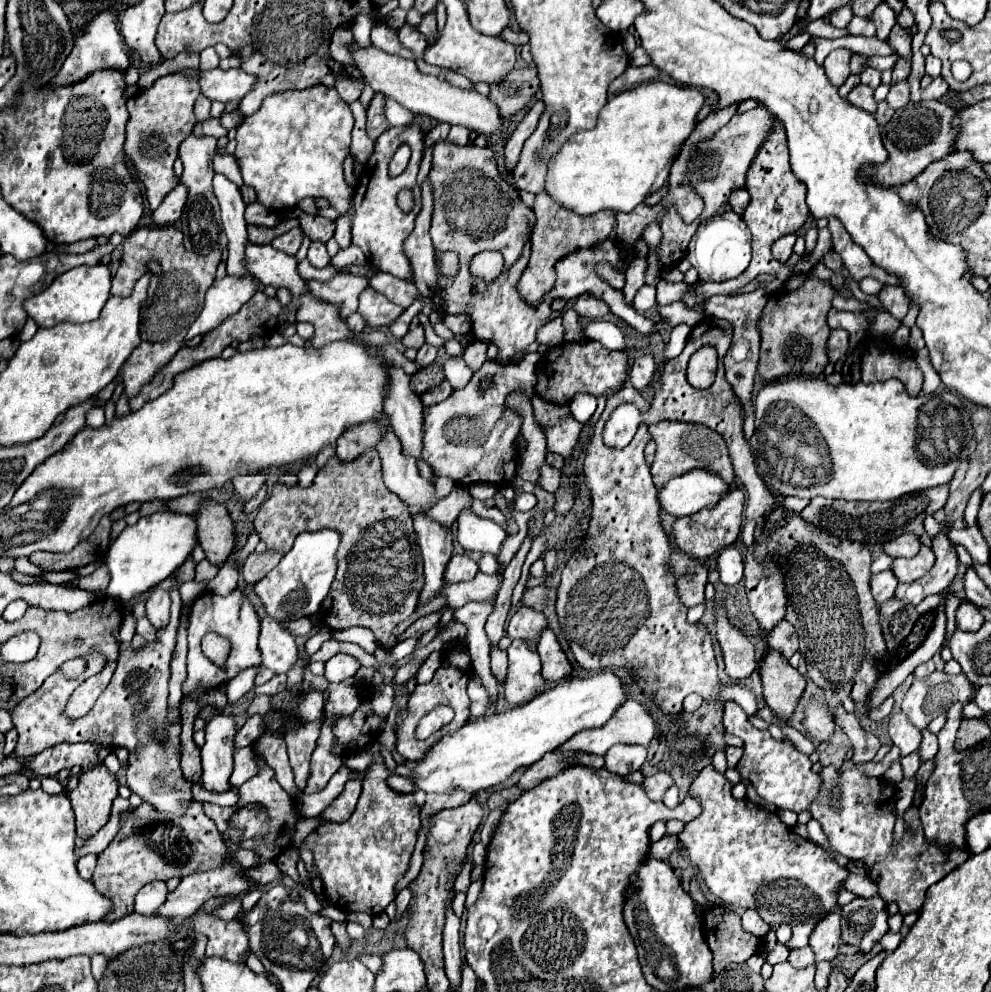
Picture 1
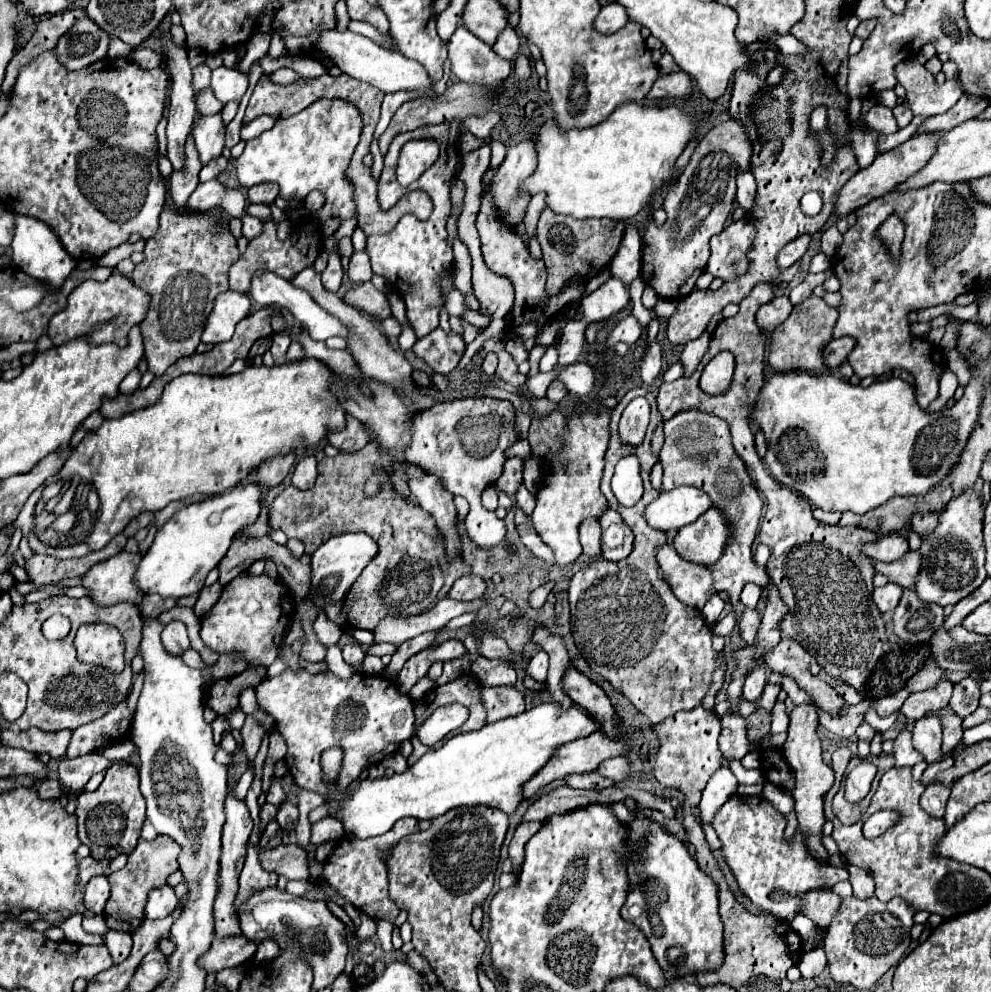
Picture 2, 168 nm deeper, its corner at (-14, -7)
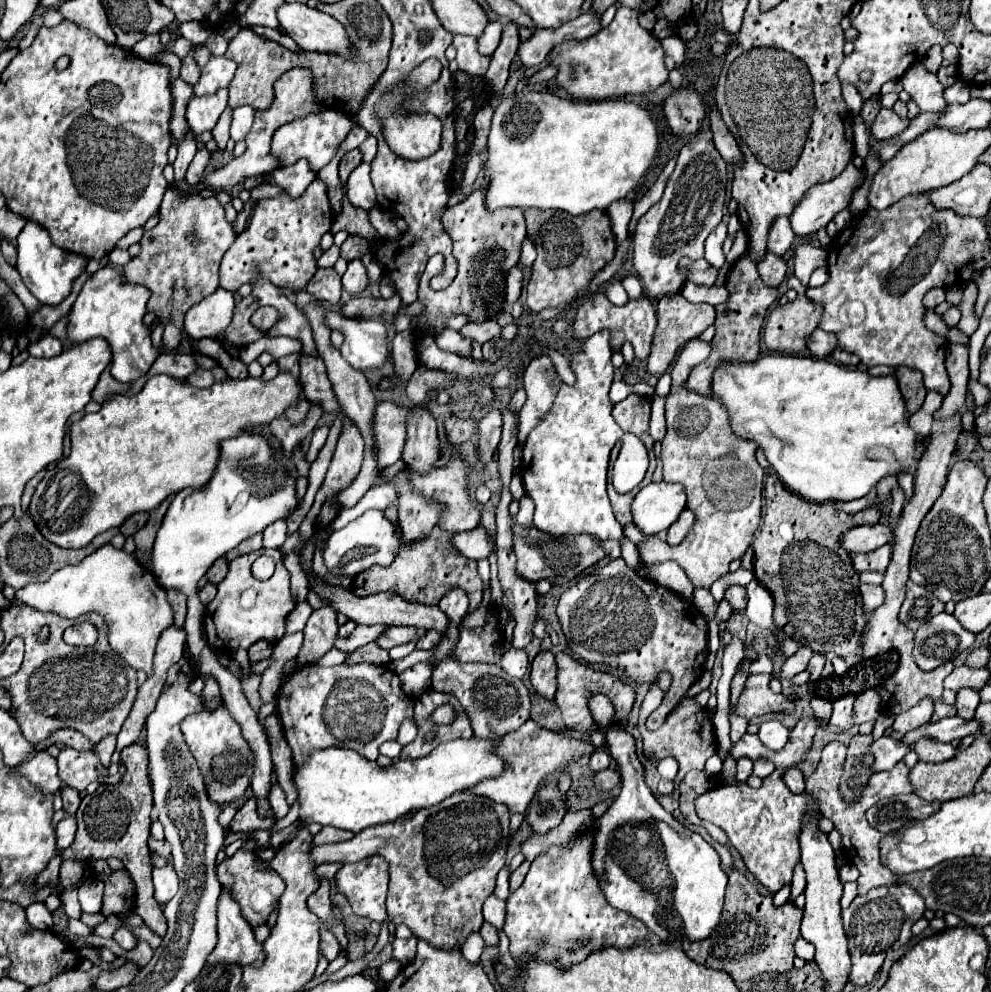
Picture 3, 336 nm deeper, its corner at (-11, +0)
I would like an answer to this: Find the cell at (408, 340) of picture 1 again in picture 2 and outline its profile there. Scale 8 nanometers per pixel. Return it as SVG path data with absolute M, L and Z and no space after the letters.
M440 327L430 335L416 341L414 349L416 357L424 359L436 373L448 375L454 371L466 351L466 343L456 333L444 333Z

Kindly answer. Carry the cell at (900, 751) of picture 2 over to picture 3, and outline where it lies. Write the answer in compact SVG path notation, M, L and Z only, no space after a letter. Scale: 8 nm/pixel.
M883 736L883 738L873 742L871 750L875 754L875 762L873 762L871 768L873 768L873 772L879 772L879 770L891 770L899 760L903 760L903 756L911 748L907 744L903 744L901 740L897 740L897 738Z

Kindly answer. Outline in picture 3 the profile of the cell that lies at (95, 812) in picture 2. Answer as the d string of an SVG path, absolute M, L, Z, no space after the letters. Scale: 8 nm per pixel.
M131 744L121 750L121 760L125 760L127 772L123 774L119 784L107 786L95 794L87 794L81 800L81 806L77 810L77 834L69 848L61 850L51 864L43 870L43 876L37 876L37 884L51 884L57 890L59 879L59 866L61 860L97 860L97 858L119 858L125 864L125 870L135 880L135 886L139 888L139 896L135 896L135 912L143 918L147 928L157 934L165 936L167 922L163 916L163 910L153 900L151 892L151 864L149 864L149 826L151 826L151 786L147 784L147 750L139 744Z

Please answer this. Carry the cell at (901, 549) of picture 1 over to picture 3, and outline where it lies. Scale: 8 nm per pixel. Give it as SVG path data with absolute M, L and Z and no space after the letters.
M885 524L875 526L855 526L853 530L845 532L841 538L843 548L847 548L851 554L859 552L873 552L881 548L883 544L893 542L893 530Z

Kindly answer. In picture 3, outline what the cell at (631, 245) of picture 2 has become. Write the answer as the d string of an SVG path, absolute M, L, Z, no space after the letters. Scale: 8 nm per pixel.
M619 200L611 210L607 210L607 214L611 216L617 244L623 244L629 236L629 222L631 222L631 214L633 214L633 204L629 200Z

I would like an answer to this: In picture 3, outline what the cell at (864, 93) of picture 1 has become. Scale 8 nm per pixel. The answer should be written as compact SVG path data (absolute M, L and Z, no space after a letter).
M881 108L871 126L871 134L875 140L887 140L887 138L903 132L905 126L907 126L907 120L901 120L891 108Z

